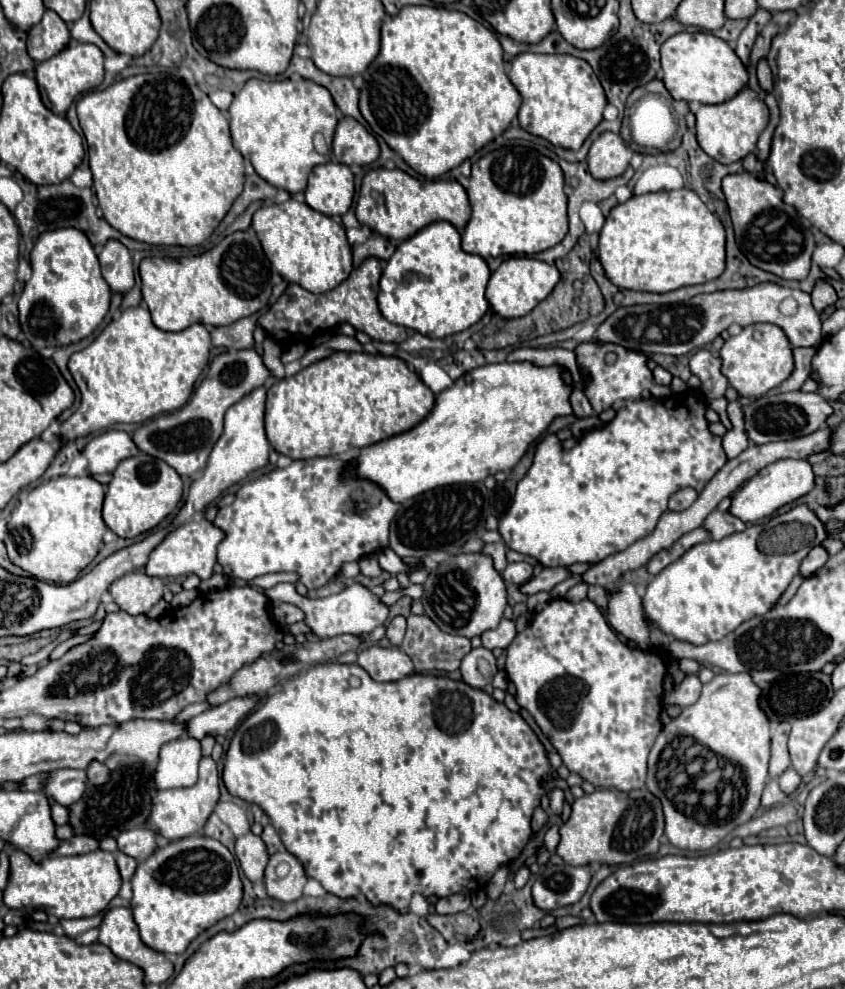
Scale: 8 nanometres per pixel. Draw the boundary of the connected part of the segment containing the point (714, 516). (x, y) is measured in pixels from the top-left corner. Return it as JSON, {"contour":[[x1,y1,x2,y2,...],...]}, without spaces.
{"contour":[[713,510,709,514,709,518,705,518,703,522,703,528,709,532,711,540,721,540,733,532,741,532,747,528,745,522,741,522,737,516,729,514,729,512,719,512,719,510]]}

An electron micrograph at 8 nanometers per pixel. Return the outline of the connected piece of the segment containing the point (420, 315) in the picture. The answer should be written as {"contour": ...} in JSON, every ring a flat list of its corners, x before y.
{"contour":[[433,222,403,240,385,264,377,296,379,310,393,324,429,338,445,338,467,330,483,318,489,308,485,298,489,274,481,256,461,250,461,236,453,224]]}

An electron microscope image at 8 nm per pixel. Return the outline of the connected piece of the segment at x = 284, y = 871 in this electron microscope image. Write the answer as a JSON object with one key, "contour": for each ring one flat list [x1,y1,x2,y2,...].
{"contour":[[277,852,269,858,265,868,267,894,281,902,295,902,303,896,303,886,307,882,305,868,289,852]]}

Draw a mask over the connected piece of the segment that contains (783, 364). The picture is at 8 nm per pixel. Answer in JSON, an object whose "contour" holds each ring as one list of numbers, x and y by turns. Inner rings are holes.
{"contour":[[751,324,751,326,745,326,741,334,731,336,723,344,719,356,723,360,721,372,727,376,729,384,741,396,751,396,751,398,759,398,761,394,767,394,769,390,777,388,795,370,791,344,785,338,785,332,779,326,773,326,773,324]]}

